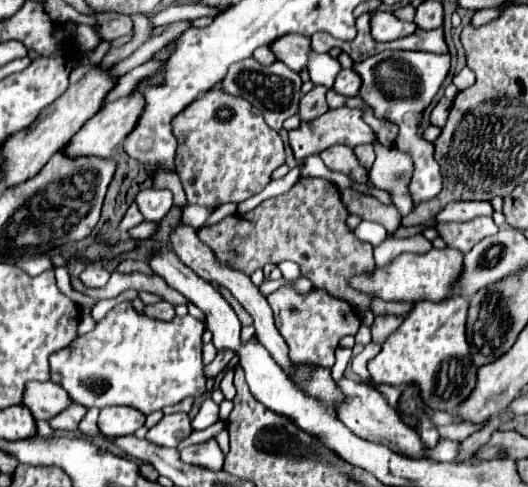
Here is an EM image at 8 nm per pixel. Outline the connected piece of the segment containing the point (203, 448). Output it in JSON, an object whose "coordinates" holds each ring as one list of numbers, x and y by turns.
{"coordinates":[[214,439,182,449,180,457,182,457,184,463,206,467,206,469,212,469,212,471,218,471,224,465,224,453,220,451,220,447]]}

